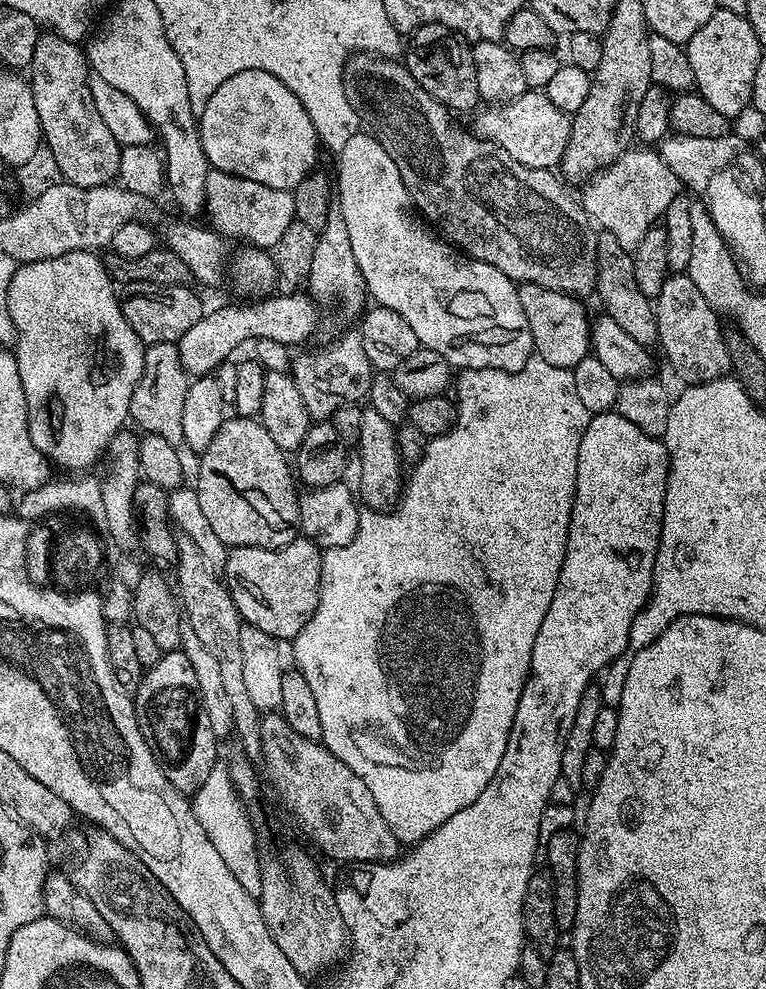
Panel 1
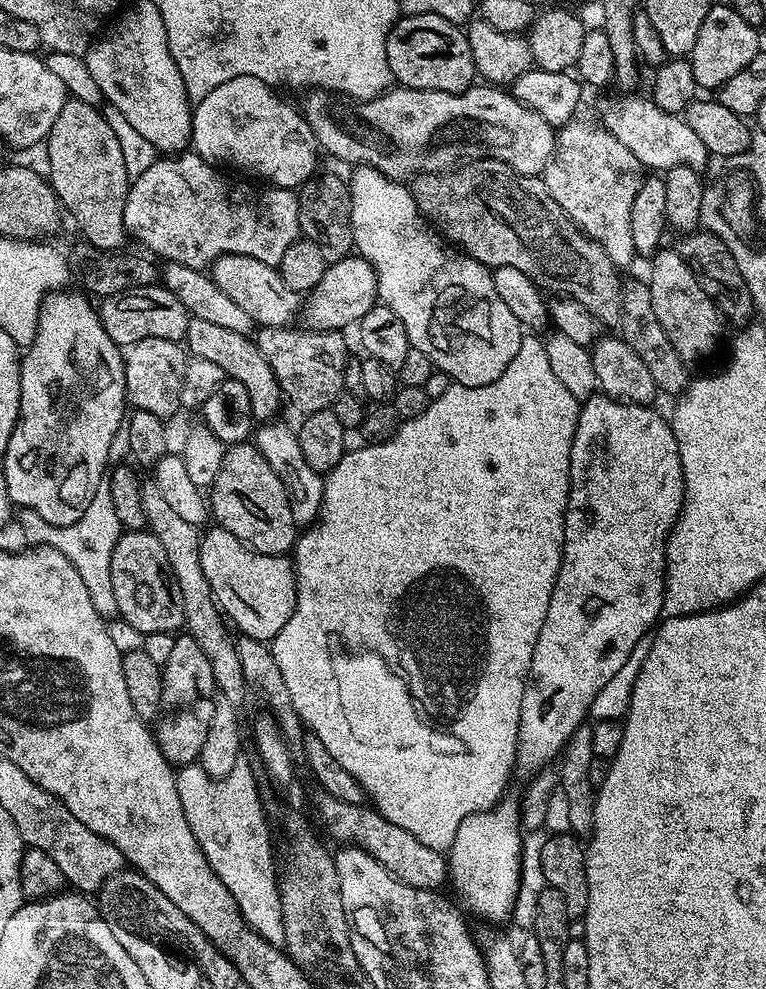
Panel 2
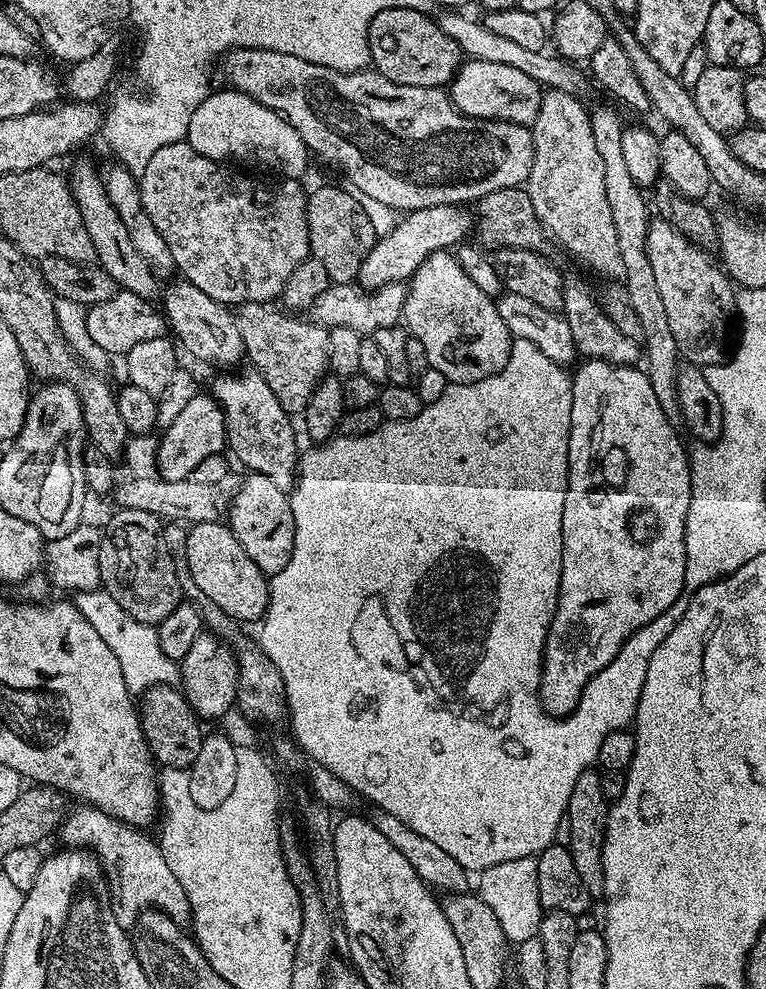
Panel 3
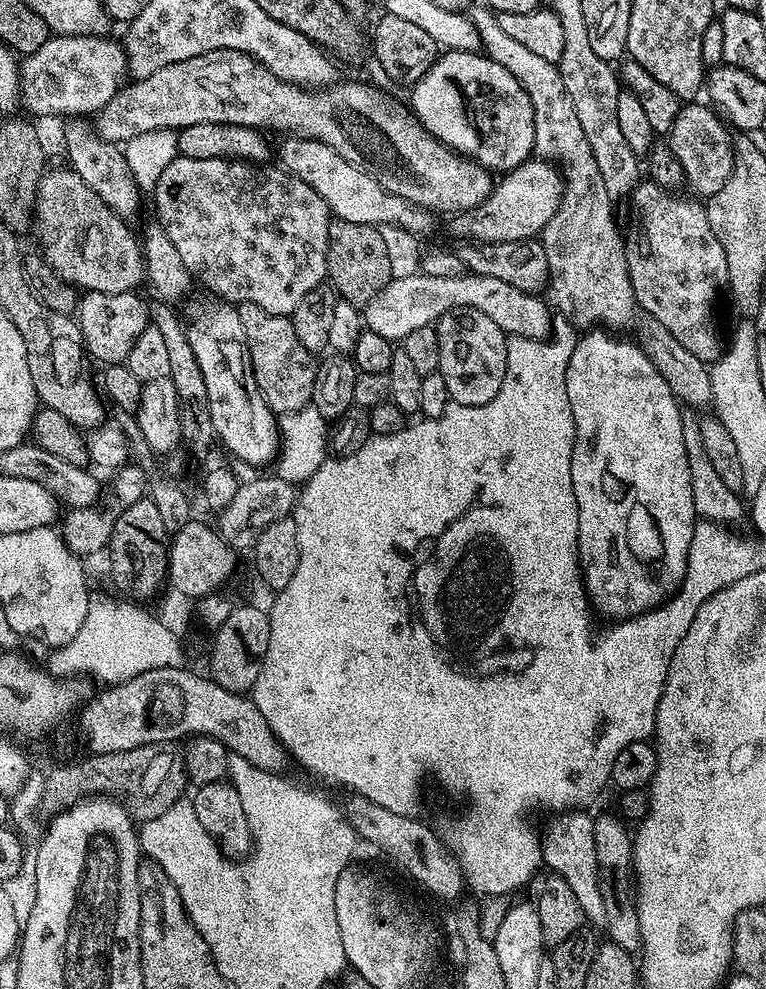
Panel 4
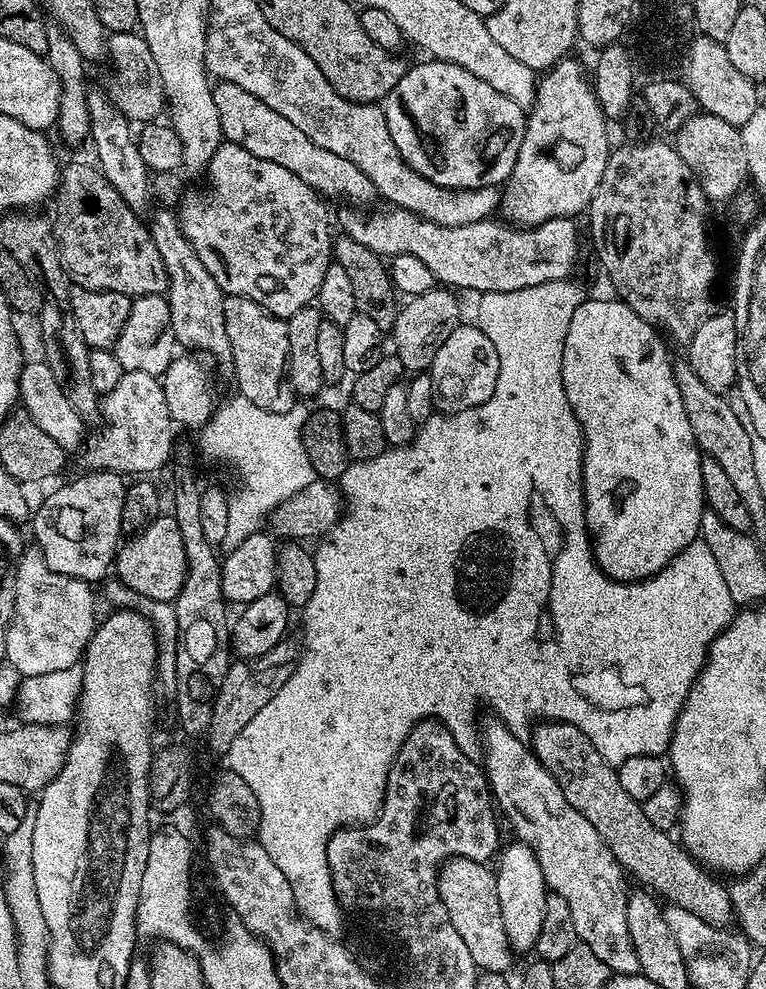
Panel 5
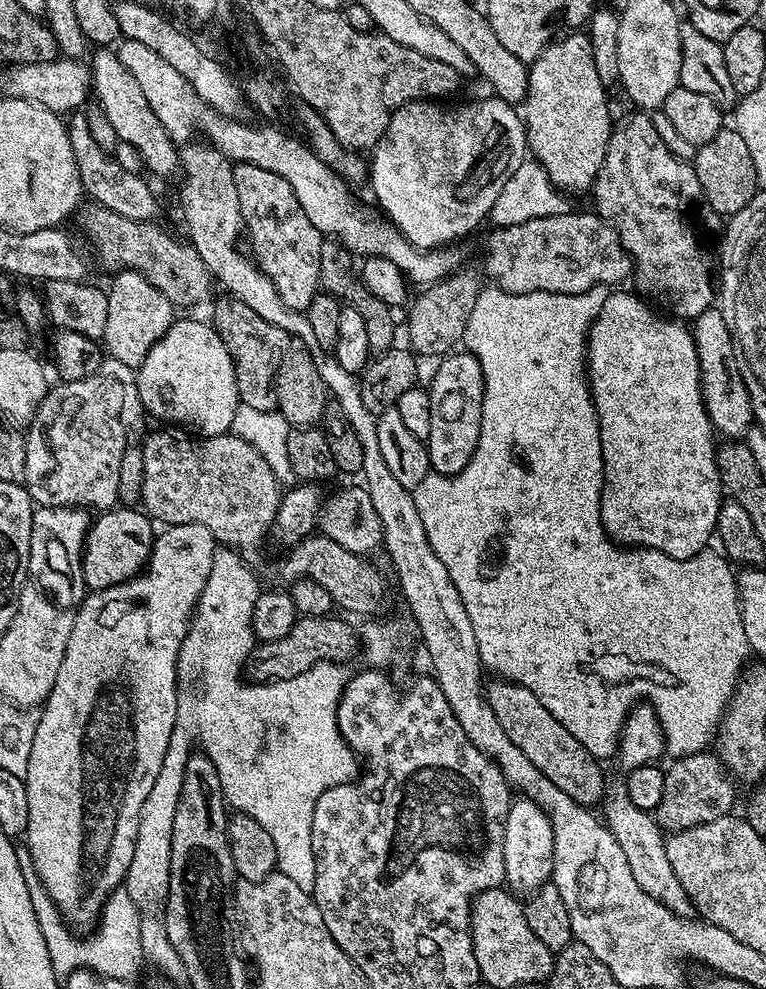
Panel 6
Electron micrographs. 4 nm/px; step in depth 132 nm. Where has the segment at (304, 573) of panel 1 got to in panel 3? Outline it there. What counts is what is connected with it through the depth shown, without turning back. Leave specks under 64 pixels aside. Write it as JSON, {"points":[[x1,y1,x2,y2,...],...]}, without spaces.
{"points":[[207,520,188,528,187,557,198,587,215,605,237,622,259,621,268,610,269,577,242,550,231,527,220,520]]}

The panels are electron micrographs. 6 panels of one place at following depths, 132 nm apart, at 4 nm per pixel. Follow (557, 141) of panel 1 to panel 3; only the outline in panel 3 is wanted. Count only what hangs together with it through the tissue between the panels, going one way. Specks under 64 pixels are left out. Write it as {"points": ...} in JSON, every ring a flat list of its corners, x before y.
{"points":[[234,48,223,57,223,64,224,76,228,79,227,87,229,89,246,94,250,98,262,102,262,106,274,110,279,116,284,116,286,122,290,122,290,126,294,126,294,130,298,130,298,134,302,134,302,142,306,142,309,153,313,157,321,156,322,159,329,160,334,167,341,168,348,175,349,182,347,181,347,183,361,197,369,196,370,199,377,200,378,203,385,204,388,208,397,208,400,214,407,214,426,206,442,206,443,204,468,206,473,202,479,202,491,192,497,192,503,188,521,187,530,174,530,166,534,158,531,131,523,124,511,124,505,120,479,120,473,116,467,116,455,108,451,95,444,88,402,86,398,82,390,82,390,78,386,78,381,72,375,70,339,72,338,70,330,70,326,66,318,66,314,62,306,62,302,58,294,58,294,54,278,54,274,50,262,50,261,48]]}

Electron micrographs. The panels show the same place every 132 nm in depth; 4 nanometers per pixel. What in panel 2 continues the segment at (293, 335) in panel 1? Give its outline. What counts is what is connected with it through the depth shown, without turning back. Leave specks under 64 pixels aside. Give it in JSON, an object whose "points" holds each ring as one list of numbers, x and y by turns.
{"points":[[349,254,343,256,341,260,331,261,327,270,322,274,322,282,318,282,318,286,314,286,311,292,307,293,306,303,302,308,302,324,305,329,313,332,338,332,348,330,351,324,352,327,359,325,362,317,364,317,376,303,378,303,378,297,376,295,376,275,370,266,370,262,366,262,364,257,359,254]]}

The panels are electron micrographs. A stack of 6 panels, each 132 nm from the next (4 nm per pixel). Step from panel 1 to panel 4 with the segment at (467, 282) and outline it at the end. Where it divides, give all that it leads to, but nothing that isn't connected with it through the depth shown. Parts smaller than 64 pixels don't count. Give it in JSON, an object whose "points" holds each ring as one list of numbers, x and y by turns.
{"points":[[452,308,434,324,438,344,438,371,446,382,449,401,484,404,500,389,507,368,509,337,482,310]]}

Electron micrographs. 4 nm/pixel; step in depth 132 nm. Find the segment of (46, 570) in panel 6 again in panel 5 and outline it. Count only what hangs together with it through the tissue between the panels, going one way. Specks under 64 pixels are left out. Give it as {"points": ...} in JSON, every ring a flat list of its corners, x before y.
{"points":[[103,470,85,471,85,476,56,488,40,504,40,509,33,511,30,516,32,536,35,547,40,549,42,558,50,570,58,574,66,574,70,578,78,578,89,582,103,581,113,571,116,553,122,543,122,502,126,502,128,484,119,472]]}

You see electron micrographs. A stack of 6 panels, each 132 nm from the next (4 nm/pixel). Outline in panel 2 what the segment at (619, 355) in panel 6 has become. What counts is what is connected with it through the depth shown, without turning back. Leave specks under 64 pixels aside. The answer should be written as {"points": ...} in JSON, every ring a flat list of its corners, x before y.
{"points":[[597,394,580,406,578,426,574,430,572,449,570,450,570,470,568,471,568,505,564,515,564,557,560,563,560,573,554,586,554,594,550,594,550,610,546,610,546,622,542,622,542,630,538,634,538,642,534,642,534,654,528,667,528,682,522,694,522,710,518,726,518,744,516,755,519,767,543,769,548,763,555,761,564,750,564,743,578,730,581,724,589,719,594,698,626,666,626,658,638,646,638,638,649,635,657,627,662,616,664,601,664,547,668,544,668,533,680,516,680,508,684,504,684,475,682,474,682,458,678,454,678,442,672,433,672,425,655,412,655,407,647,404,623,404,621,400,611,400,609,396]]}

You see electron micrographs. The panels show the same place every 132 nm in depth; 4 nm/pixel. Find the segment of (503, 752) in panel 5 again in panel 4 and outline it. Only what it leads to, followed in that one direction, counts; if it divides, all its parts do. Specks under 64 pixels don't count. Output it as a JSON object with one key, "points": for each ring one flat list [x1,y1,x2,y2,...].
{"points":[[564,810,557,813,548,824,543,836,540,836,540,849,542,860,549,871,554,871,566,880,570,885,570,890,574,891,575,898,582,906,585,919,601,923,604,919,604,903,601,900,601,890,597,886,596,855,594,854,593,830,590,816,586,816,582,810]]}

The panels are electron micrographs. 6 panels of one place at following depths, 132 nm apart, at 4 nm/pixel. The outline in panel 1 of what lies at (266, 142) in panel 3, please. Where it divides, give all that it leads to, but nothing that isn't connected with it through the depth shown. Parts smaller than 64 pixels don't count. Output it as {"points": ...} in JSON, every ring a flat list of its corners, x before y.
{"points":[[242,70,242,74,226,78,198,113,198,123,202,150,217,172,291,192,317,167,318,141,310,114,288,87,266,70]]}

